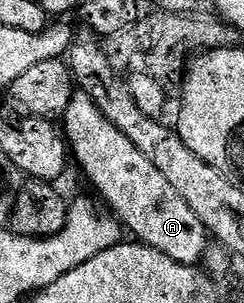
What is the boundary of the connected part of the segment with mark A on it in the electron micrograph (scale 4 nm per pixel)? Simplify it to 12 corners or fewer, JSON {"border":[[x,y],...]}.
{"border":[[90,96],[63,135],[75,164],[140,243],[202,263],[195,210]]}

